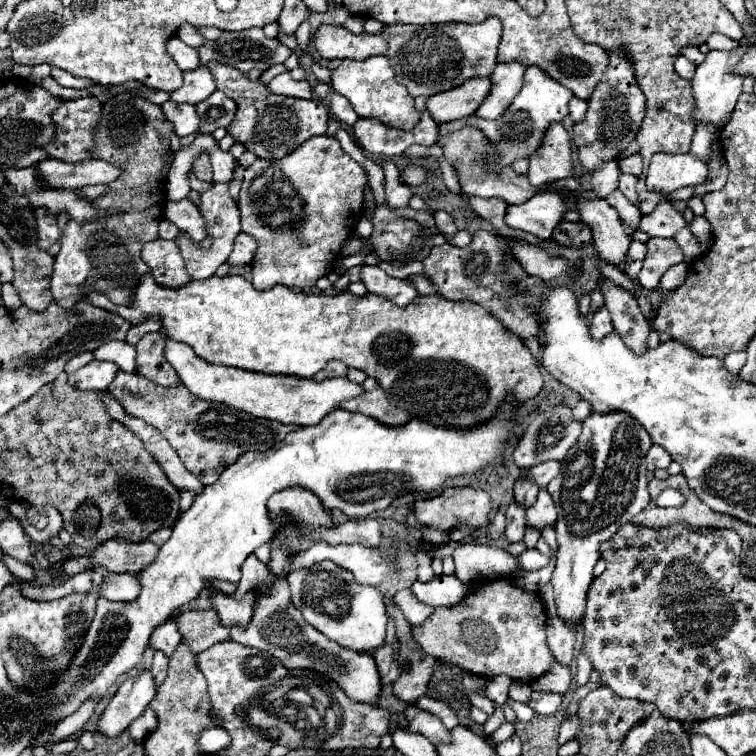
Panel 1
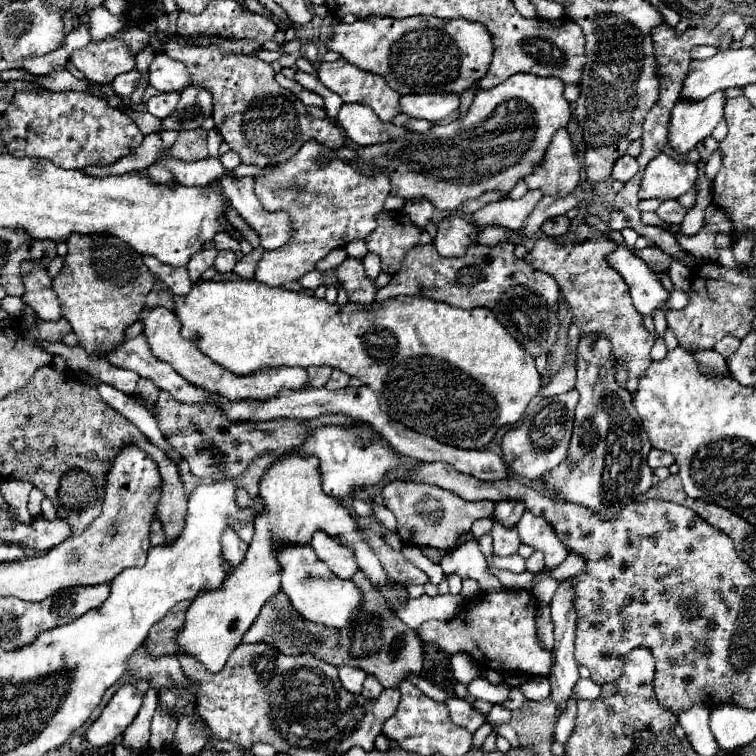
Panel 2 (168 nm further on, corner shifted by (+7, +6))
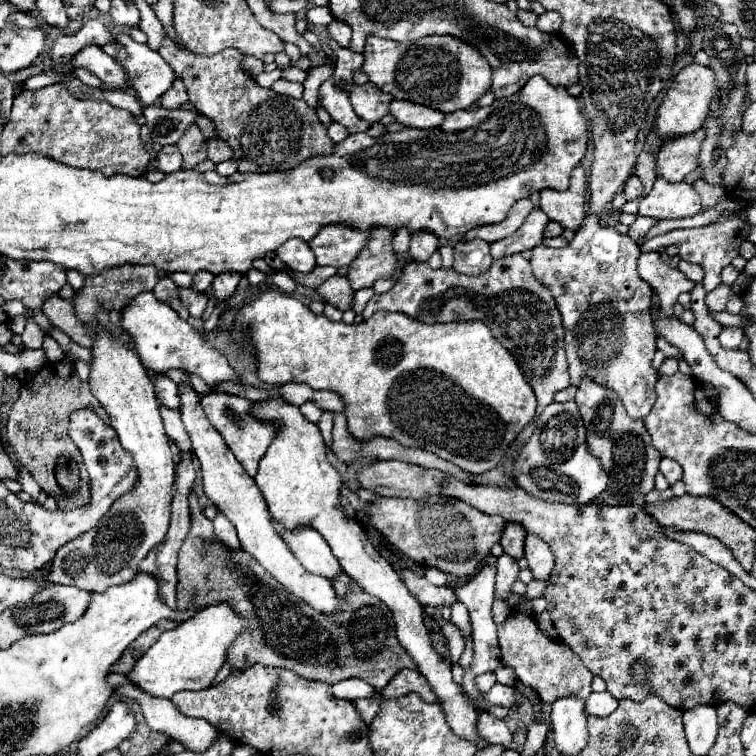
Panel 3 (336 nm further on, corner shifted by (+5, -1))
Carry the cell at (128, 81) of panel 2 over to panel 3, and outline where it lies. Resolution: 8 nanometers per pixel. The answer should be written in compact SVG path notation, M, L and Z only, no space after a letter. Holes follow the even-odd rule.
M87 46L85 50L81 50L73 58L73 68L79 68L79 66L91 70L109 88L127 88L127 90L131 88L127 70L111 56L107 56L99 46Z

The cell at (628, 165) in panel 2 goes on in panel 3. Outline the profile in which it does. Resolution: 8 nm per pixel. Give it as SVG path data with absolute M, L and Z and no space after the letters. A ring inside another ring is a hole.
M629 176L627 178L627 182L625 182L625 198L627 200L635 200L635 198L639 198L641 196L641 192L643 192L643 184L641 184L641 180L639 180L639 176Z

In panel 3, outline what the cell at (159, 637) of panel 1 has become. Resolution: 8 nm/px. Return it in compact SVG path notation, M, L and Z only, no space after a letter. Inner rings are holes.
M111 674L111 680L107 680L107 682L109 682L117 692L121 692L123 696L129 696L129 698L133 698L133 700L137 700L137 702L141 704L143 716L145 716L147 724L149 724L153 730L163 732L163 734L167 734L169 738L181 742L187 750L191 750L191 752L205 752L213 742L219 740L219 730L217 730L213 724L209 724L209 722L203 720L203 718L185 716L183 712L177 710L177 706L175 706L169 698L157 698L157 696L151 696L149 692L143 692L143 690L135 688L135 684L129 680L127 674Z

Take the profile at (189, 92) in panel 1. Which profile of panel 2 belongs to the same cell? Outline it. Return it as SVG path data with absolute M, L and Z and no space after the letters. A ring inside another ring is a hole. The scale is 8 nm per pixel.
M155 51L155 59L149 65L149 73L151 73L149 83L157 91L161 91L161 93L167 93L167 91L183 91L185 87L191 85L185 65L179 63L179 61L169 59L161 51Z

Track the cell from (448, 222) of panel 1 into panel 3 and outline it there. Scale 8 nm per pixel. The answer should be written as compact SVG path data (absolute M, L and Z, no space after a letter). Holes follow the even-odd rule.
M459 240L455 246L455 264L453 268L461 274L479 274L485 272L493 258L489 256L489 244L485 240ZM491 258L491 260L489 260Z

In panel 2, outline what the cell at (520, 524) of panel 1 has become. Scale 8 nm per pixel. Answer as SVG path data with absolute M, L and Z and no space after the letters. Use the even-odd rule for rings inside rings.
M493 523L493 547L495 547L495 555L505 557L505 555L513 555L519 549L519 535L517 529L507 529L501 523Z

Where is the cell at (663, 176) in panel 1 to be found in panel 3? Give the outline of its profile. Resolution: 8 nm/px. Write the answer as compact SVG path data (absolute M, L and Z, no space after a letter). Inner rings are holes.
M663 176L655 178L651 192L639 202L639 216L665 218L687 218L695 216L701 208L699 194L693 184L667 182Z

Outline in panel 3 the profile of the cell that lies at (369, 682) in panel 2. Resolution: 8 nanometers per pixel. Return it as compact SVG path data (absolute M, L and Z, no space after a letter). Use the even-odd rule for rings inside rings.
M373 694L373 696L369 696L369 698L361 698L361 700L355 700L353 704L357 706L357 712L361 714L361 718L367 722L367 724L371 724L371 720L375 718L375 714L379 712L379 700L381 696L379 694Z

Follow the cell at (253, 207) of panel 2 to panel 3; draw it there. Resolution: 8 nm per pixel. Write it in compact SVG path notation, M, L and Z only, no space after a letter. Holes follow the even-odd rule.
M291 238L283 246L275 250L275 254L291 268L297 272L311 272L315 268L315 256L309 248L309 244L301 238Z

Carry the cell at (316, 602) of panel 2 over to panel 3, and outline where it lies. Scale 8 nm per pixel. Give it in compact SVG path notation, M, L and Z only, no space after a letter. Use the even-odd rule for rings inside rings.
M187 382L181 384L181 416L183 416L185 430L187 430L187 434L191 438L191 444L193 444L193 454L201 462L205 496L209 500L213 500L215 506L237 528L241 548L245 552L249 552L253 558L257 558L257 562L279 584L283 584L293 596L301 598L307 606L311 606L311 608L315 608L317 612L323 612L323 614L337 614L339 612L339 596L335 594L333 584L323 576L315 576L315 574L307 572L303 568L303 564L299 564L299 560L295 558L295 554L291 552L291 548L287 546L283 536L275 530L273 520L269 516L267 502L265 502L261 490L257 488L255 480L245 472L245 468L237 462L233 452L227 448L225 440L211 426L211 422L207 420L203 408L199 404L197 392L193 392L193 388Z

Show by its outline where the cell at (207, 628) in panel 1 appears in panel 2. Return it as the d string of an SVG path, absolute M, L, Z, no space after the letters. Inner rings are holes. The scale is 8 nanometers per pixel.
M181 601L181 605L175 605L173 609L169 609L169 613L157 621L157 625L153 625L153 629L149 631L149 637L145 639L145 651L147 655L165 655L165 653L175 653L177 651L177 635L181 631L181 625L185 621L185 611L189 607L189 601Z

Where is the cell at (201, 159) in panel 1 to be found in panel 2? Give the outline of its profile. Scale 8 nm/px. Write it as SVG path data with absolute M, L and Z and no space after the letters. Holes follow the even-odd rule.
M197 127L197 129L189 129L189 131L181 131L175 145L171 147L171 155L179 161L199 161L199 159L207 159L207 131Z

